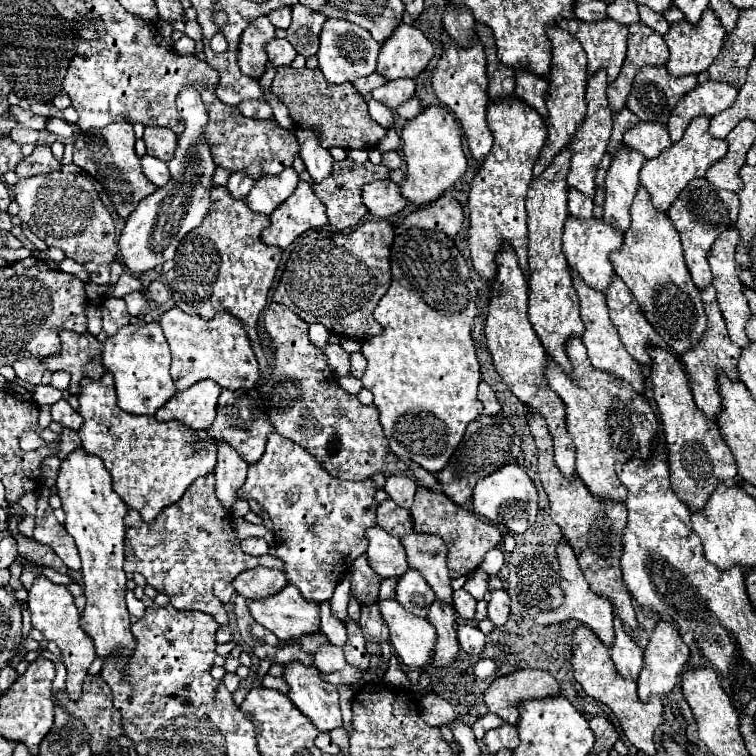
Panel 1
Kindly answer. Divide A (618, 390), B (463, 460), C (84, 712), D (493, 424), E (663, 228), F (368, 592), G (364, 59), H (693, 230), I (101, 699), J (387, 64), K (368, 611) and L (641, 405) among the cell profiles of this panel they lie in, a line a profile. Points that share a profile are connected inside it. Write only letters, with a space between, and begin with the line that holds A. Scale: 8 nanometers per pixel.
A L
B D
C I
E
F
G
H
J
K

